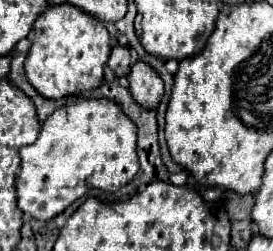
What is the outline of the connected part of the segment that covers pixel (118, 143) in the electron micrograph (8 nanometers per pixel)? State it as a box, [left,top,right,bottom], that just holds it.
[16,99,140,221]

